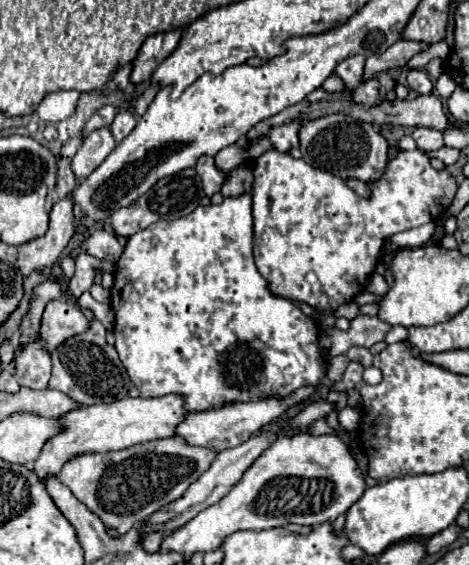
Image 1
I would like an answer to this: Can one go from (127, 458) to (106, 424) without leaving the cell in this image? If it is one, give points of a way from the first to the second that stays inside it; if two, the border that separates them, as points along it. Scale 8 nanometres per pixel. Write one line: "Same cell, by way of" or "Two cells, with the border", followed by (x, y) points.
Two cells, with the border (58, 476), (66, 461), (74, 455), (122, 450), (138, 443), (147, 443), (148, 441), (170, 438), (176, 435)

